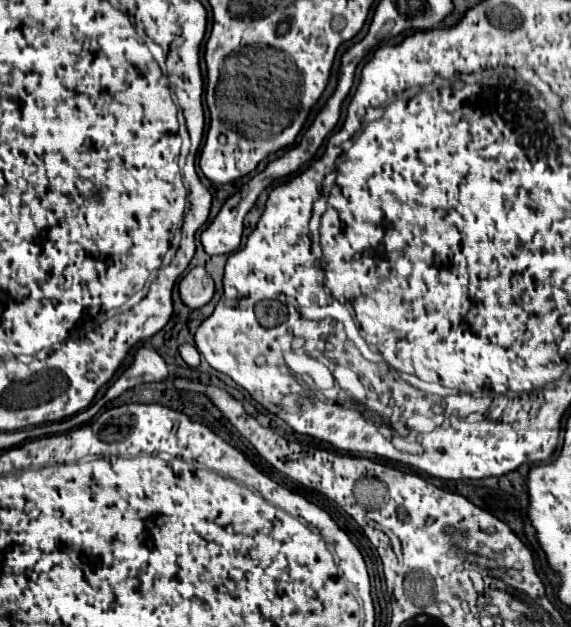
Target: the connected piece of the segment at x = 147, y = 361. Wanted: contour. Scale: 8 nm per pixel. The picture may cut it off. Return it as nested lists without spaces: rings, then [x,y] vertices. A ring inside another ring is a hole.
[[[140,347],[134,353],[132,363],[128,365],[128,369],[108,387],[106,395],[94,403],[91,407],[92,414],[97,414],[110,399],[116,399],[118,395],[122,395],[126,389],[132,389],[140,383],[154,383],[154,381],[164,381],[168,377],[168,367],[164,363],[164,359],[154,351],[154,349],[146,349]]]

